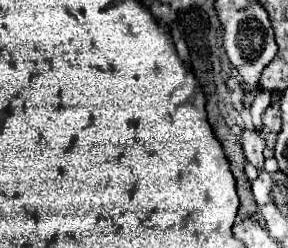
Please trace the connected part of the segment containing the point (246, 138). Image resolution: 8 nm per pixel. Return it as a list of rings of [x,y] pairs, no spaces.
[[[242,127],[242,149],[244,149],[244,155],[258,169],[264,163],[264,155],[262,155],[264,147],[266,147],[264,131],[260,131],[256,127]]]

